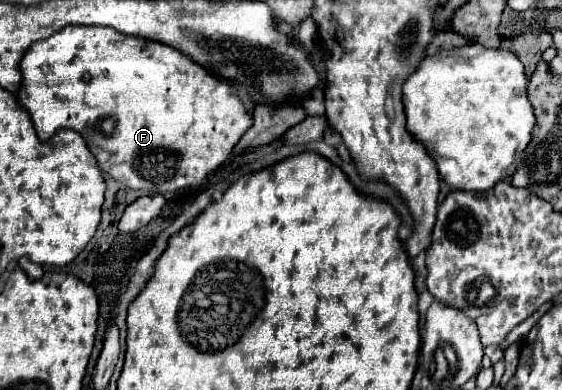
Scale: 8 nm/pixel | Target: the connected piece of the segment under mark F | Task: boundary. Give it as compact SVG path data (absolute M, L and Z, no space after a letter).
M69 26L57 32L55 36L49 36L47 40L39 40L29 46L25 56L21 58L21 88L17 90L17 104L29 114L35 132L41 140L49 140L53 134L57 134L61 128L71 128L79 132L87 144L93 156L99 162L99 168L107 174L111 174L121 184L133 188L133 190L145 190L145 192L179 192L183 188L193 188L201 184L201 178L205 178L209 172L213 172L217 166L223 164L223 160L231 154L233 146L239 142L239 138L253 126L253 116L247 112L243 100L237 96L231 84L221 80L217 74L209 72L207 68L201 68L197 62L189 60L189 56L177 52L173 46L157 40L145 40L141 36L125 36L113 28L87 28L87 26Z

